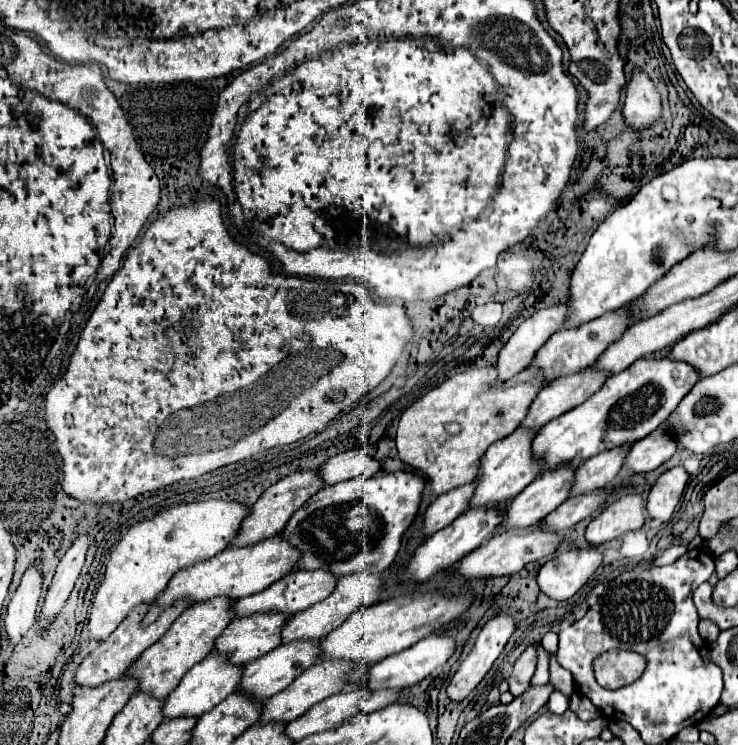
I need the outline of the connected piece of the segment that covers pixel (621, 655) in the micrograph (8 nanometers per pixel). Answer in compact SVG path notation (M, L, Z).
M620 649L606 651L594 663L596 681L606 689L618 689L636 681L644 671L644 667L646 661L642 655L632 651L620 651Z

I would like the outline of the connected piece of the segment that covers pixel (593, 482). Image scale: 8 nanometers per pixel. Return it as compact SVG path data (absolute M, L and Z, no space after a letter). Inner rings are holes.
M614 447L612 451L602 451L594 459L588 459L588 463L582 463L576 469L570 497L578 497L582 493L604 489L606 485L610 485L622 469L628 449L630 447Z

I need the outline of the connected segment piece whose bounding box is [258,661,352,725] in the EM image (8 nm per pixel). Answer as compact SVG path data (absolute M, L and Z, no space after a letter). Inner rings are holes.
M326 661L326 663L312 665L300 677L296 677L292 685L288 685L284 691L276 693L274 697L270 697L262 705L258 723L262 723L262 725L266 725L266 723L288 723L288 721L294 721L296 717L302 717L312 705L320 703L322 699L326 699L334 693L340 693L346 685L344 681L346 681L346 675L350 669L352 669L352 663L346 663L346 661Z

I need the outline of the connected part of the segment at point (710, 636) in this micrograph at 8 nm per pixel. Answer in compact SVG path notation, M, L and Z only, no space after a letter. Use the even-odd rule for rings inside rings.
M700 619L698 631L706 639L706 643L714 643L714 639L718 639L718 633L720 633L720 629L716 629L714 623L708 623L708 619Z

